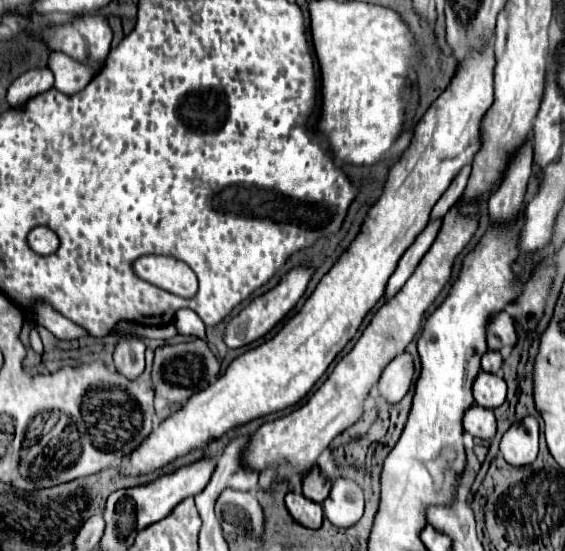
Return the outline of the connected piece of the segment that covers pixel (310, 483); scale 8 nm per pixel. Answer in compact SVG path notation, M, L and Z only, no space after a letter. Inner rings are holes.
M315 467L303 479L303 495L315 503L323 503L329 495L331 481L327 481Z

